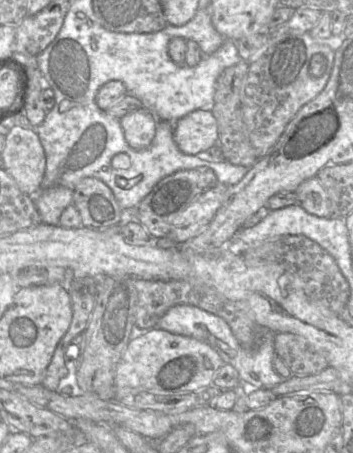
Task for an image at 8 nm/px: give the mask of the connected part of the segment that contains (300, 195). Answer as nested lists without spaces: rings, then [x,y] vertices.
[[[317,177],[303,181],[295,190],[298,204],[308,213],[322,218],[333,217],[332,203]]]

